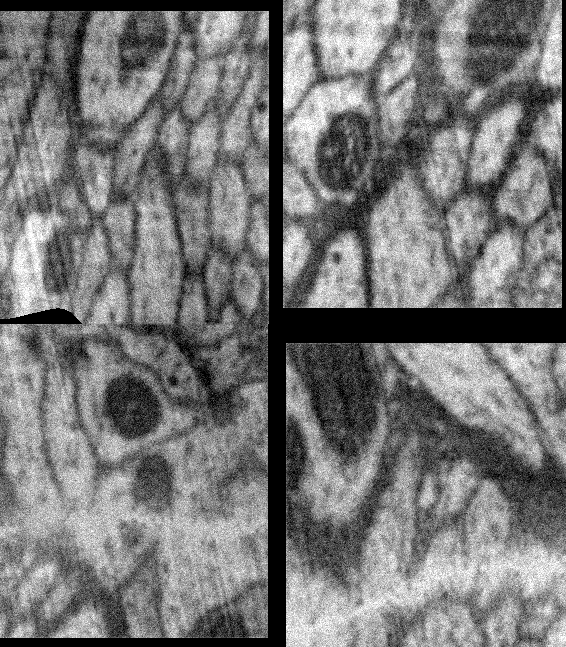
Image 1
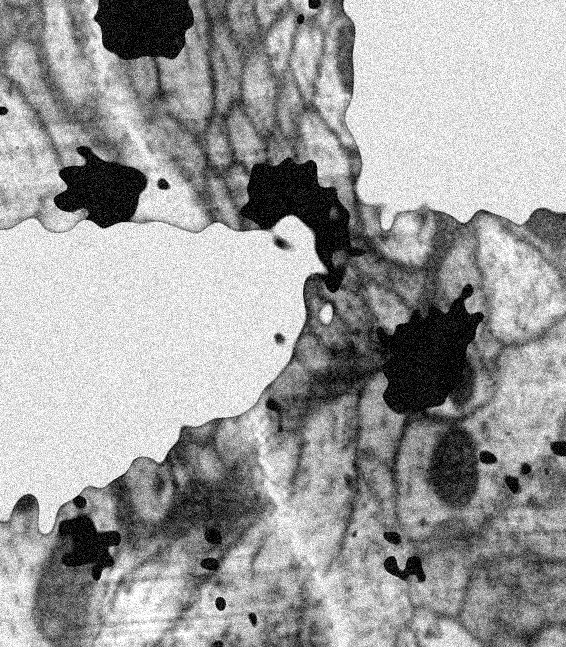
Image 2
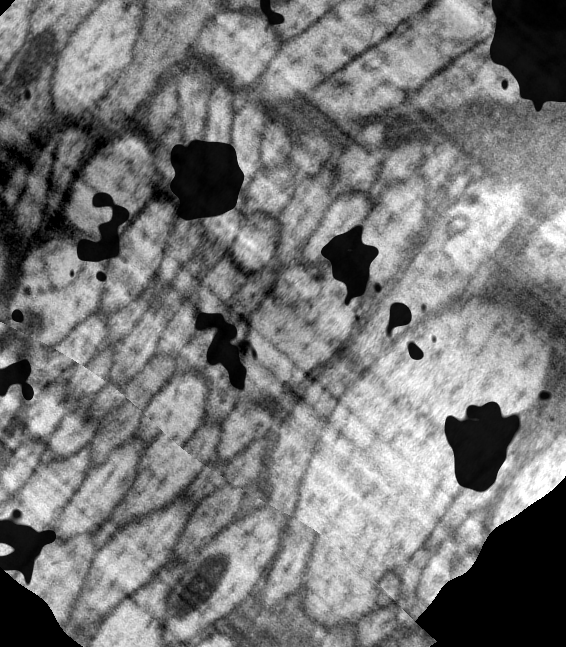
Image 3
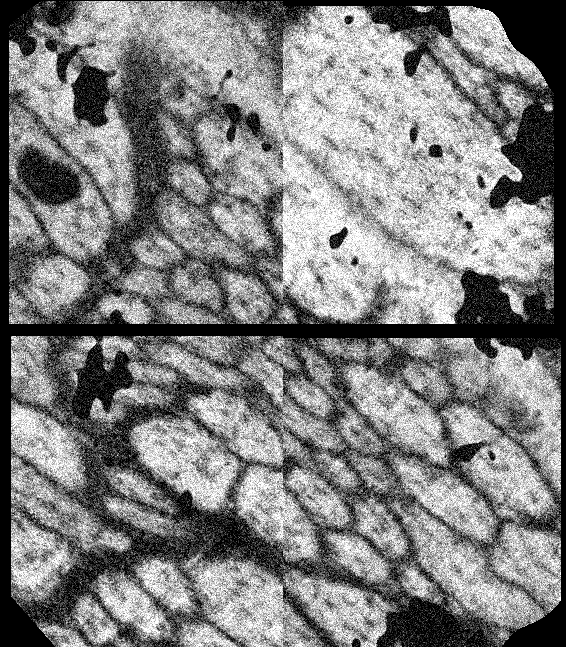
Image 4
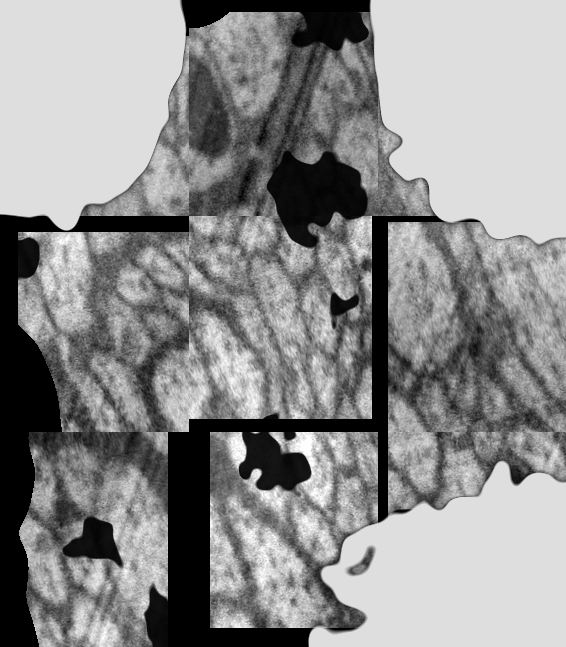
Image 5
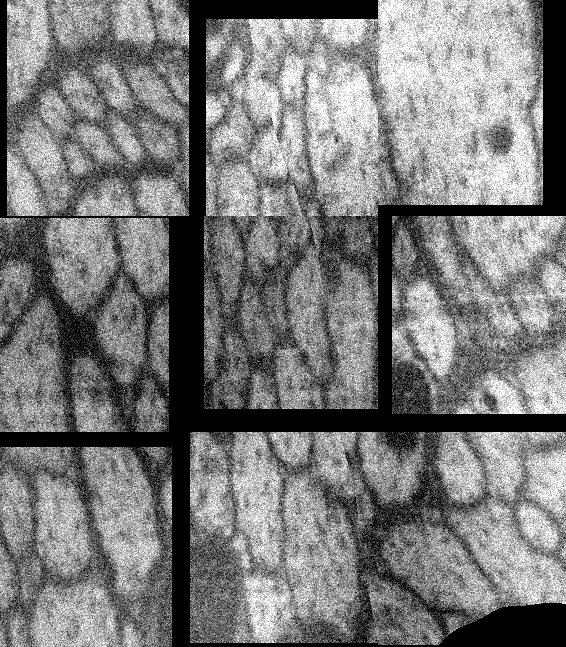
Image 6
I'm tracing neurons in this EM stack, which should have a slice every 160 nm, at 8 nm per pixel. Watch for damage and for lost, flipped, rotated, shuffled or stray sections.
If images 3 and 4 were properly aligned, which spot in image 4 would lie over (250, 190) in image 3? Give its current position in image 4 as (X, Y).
(223, 318)

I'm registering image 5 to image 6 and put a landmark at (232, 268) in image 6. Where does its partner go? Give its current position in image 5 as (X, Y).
(280, 368)

